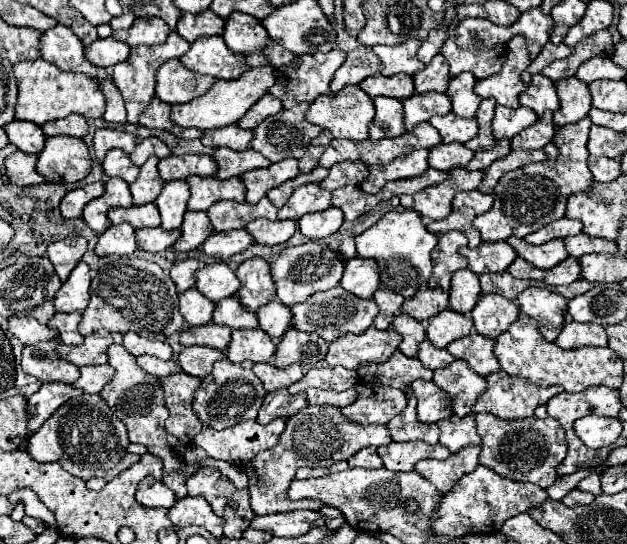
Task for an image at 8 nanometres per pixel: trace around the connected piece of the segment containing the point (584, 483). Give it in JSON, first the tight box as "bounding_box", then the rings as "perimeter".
{"bounding_box":[576,473,602,496],"perimeter":[[[592,473],[591,475],[585,477],[579,482],[576,489],[591,492],[594,496],[600,495],[602,493],[600,487],[600,475]]]}

